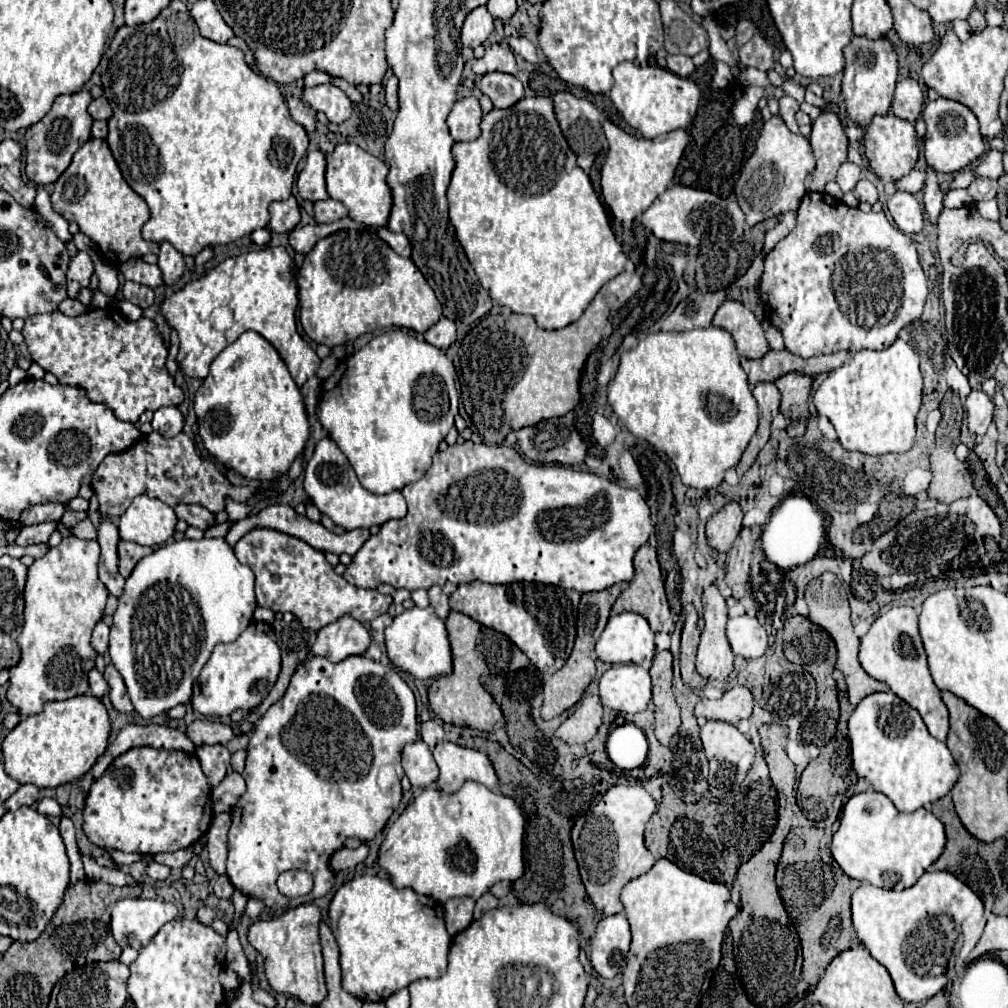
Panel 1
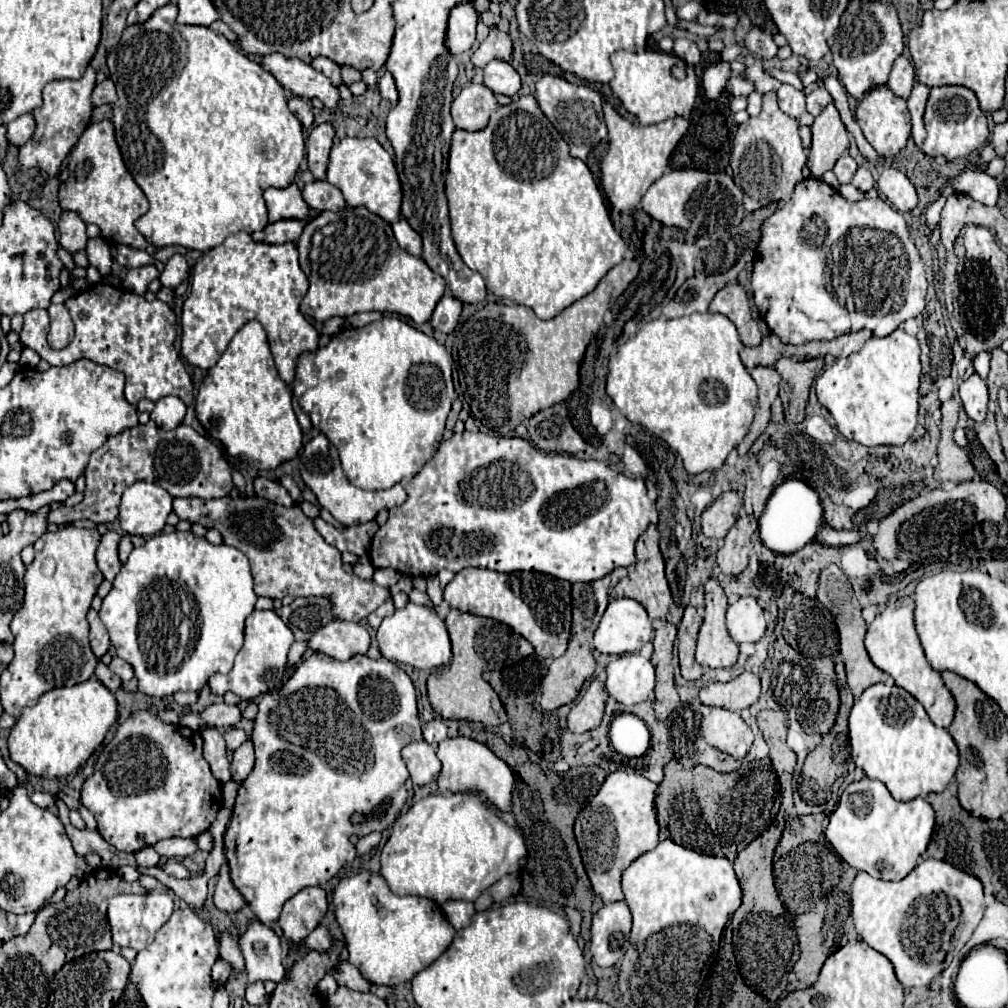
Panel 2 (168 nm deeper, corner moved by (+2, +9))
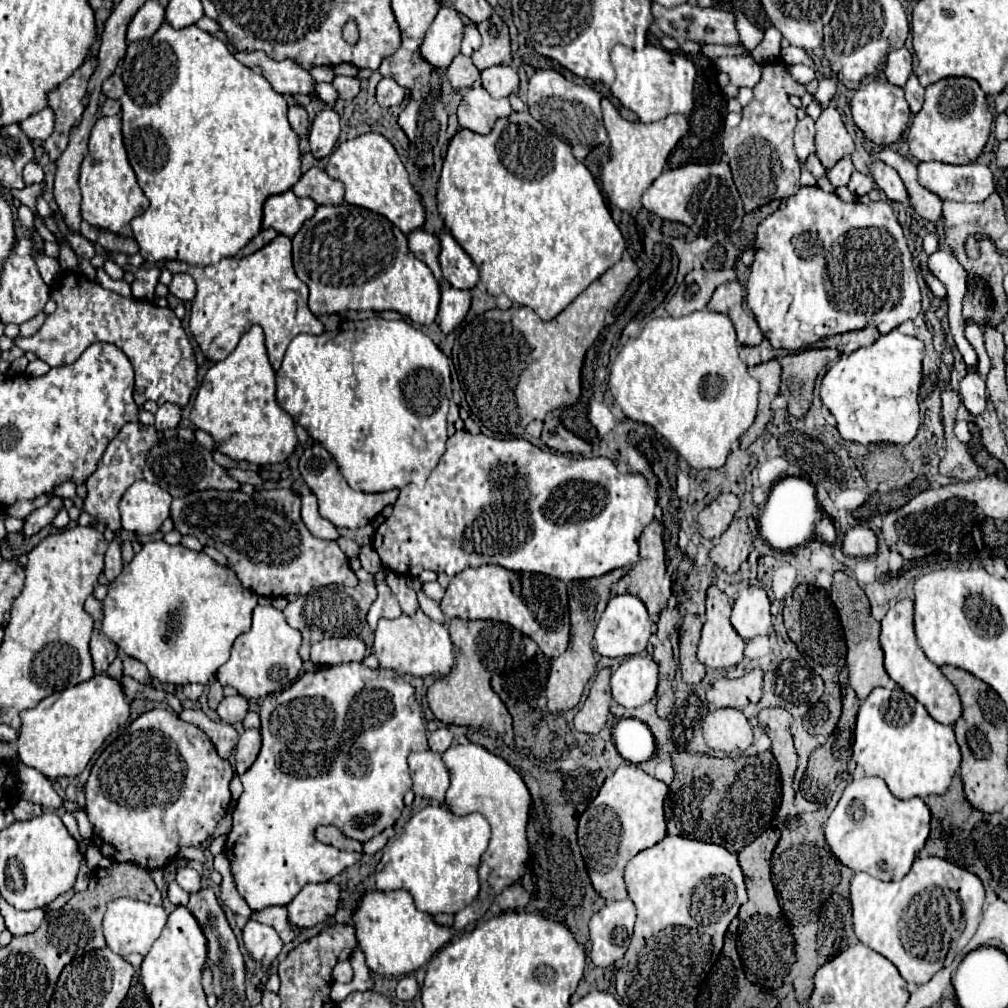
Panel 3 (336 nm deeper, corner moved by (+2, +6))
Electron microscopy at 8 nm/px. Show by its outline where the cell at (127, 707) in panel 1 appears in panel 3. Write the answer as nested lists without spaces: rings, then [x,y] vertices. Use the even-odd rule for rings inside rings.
[[[126,657],[126,659],[124,659],[124,675],[134,677],[134,679],[140,681],[140,683],[150,683],[150,681],[152,681],[146,665],[144,665],[142,661],[134,659],[134,657]]]

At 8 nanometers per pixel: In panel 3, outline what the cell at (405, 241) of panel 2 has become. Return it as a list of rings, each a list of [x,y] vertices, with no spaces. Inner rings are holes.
[[[416,229],[416,231],[412,231],[412,233],[408,235],[408,239],[410,239],[410,243],[408,243],[410,251],[412,251],[420,261],[424,261],[424,263],[432,269],[436,281],[438,281],[442,287],[448,285],[446,279],[442,279],[442,269],[440,269],[440,263],[438,263],[438,251],[440,251],[438,237],[426,233],[424,229]]]

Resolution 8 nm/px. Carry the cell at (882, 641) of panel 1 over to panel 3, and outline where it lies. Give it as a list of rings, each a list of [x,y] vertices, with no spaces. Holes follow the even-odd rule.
[[[902,599],[896,601],[886,617],[882,619],[882,633],[880,633],[880,645],[884,649],[884,667],[888,671],[888,675],[910,695],[914,695],[914,699],[918,699],[926,711],[930,711],[930,715],[934,719],[938,719],[938,723],[944,725],[952,725],[960,715],[962,715],[962,705],[960,705],[960,697],[956,687],[942,675],[940,667],[930,663],[930,659],[924,655],[924,651],[920,649],[918,641],[916,641],[916,633],[914,633],[914,601],[912,599]]]

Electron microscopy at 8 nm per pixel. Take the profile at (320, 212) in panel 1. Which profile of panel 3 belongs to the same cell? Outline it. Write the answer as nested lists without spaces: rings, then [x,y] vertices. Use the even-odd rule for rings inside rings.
[[[318,167],[308,169],[292,191],[298,197],[314,199],[318,205],[340,205],[344,201],[344,185]]]

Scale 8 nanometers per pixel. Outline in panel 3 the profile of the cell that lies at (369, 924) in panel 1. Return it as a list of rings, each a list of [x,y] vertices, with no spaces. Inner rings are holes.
[[[404,889],[388,893],[366,893],[360,905],[354,909],[354,927],[358,947],[366,955],[366,965],[370,967],[370,971],[386,977],[414,973],[418,967],[428,963],[432,955],[454,935],[452,927],[442,927],[432,919],[432,915],[418,911],[414,907],[412,895]]]

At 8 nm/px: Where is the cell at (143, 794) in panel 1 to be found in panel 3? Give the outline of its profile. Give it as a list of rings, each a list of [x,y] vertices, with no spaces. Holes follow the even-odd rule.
[[[168,709],[142,713],[130,727],[112,741],[96,759],[86,781],[86,815],[92,823],[92,841],[104,857],[118,863],[134,863],[154,871],[166,867],[182,847],[200,847],[214,835],[216,825],[230,805],[232,765],[222,759],[210,737],[196,725],[182,721]]]

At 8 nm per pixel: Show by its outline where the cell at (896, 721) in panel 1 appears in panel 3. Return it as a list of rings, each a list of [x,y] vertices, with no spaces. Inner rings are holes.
[[[878,687],[874,689],[868,699],[862,701],[854,731],[854,745],[852,745],[854,761],[864,769],[866,775],[882,777],[888,785],[888,789],[898,799],[912,799],[926,795],[942,795],[948,791],[950,781],[954,773],[960,767],[960,749],[954,739],[954,729],[950,725],[942,725],[930,717],[924,705],[920,705],[912,695],[908,695],[902,689],[886,689]]]

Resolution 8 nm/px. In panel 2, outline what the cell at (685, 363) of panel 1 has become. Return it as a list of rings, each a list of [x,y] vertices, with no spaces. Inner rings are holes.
[[[666,304],[656,307],[640,321],[630,319],[621,331],[615,332],[620,334],[618,354],[608,366],[606,394],[630,422],[644,426],[648,432],[668,442],[668,446],[680,454],[688,474],[718,470],[730,450],[734,450],[748,434],[756,406],[756,382],[740,362],[738,350],[742,342],[736,326],[726,316],[706,312],[684,318],[666,318],[662,314],[664,306]]]

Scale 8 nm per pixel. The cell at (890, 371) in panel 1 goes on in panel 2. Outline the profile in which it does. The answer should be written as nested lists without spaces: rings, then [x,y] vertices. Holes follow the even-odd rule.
[[[902,328],[886,338],[870,338],[864,348],[846,358],[838,358],[814,384],[816,396],[836,420],[838,432],[846,440],[864,446],[900,446],[914,428],[919,408],[920,346]]]

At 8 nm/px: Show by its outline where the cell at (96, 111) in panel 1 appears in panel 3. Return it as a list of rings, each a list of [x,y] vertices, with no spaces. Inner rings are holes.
[[[112,75],[102,85],[102,93],[106,97],[110,97],[110,99],[120,99],[122,97],[122,91],[124,91],[124,83],[122,83],[122,77],[120,75]]]

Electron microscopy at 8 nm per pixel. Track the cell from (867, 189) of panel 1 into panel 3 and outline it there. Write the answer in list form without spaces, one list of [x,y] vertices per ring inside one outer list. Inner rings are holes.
[[[854,171],[852,177],[850,177],[850,183],[848,183],[848,189],[856,195],[856,197],[862,197],[866,193],[870,193],[870,189],[874,187],[874,179],[870,175],[862,175],[860,171]]]

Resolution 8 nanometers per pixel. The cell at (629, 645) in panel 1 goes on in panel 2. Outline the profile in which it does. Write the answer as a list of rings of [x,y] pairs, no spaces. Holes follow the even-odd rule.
[[[618,598],[610,600],[594,632],[594,648],[602,654],[638,652],[652,638],[654,628],[644,606],[632,598]]]

